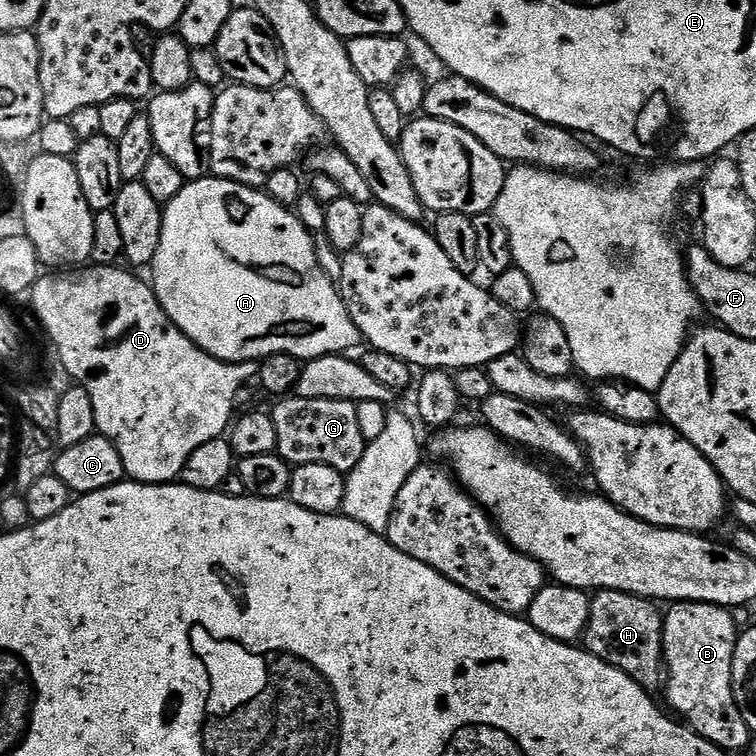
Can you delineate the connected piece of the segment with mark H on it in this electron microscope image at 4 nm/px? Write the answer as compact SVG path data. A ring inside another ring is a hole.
M600 590L591 597L588 628L582 637L587 651L593 652L602 662L630 674L638 686L653 694L666 680L664 666L664 617L653 601L643 596L631 596L628 592Z

